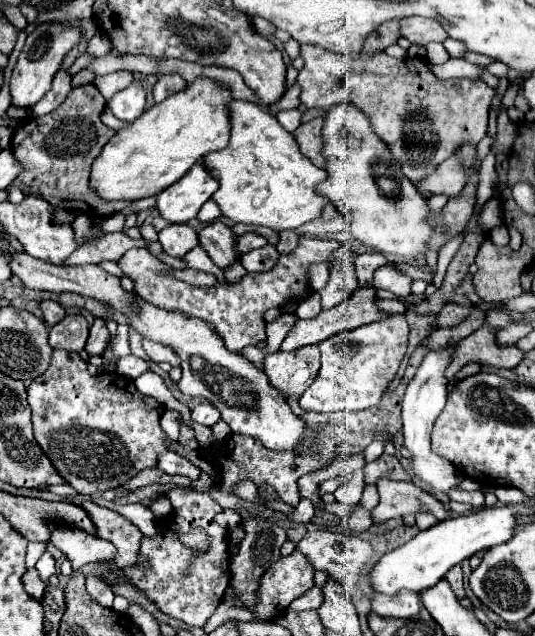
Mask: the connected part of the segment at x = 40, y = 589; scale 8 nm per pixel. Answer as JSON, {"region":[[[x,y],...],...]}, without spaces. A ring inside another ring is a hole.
{"region":[[[28,569],[28,571],[24,573],[24,587],[26,587],[26,591],[28,591],[36,601],[42,601],[44,591],[46,591],[46,583],[42,583],[42,579],[38,577],[38,571],[36,571],[36,569]]]}

